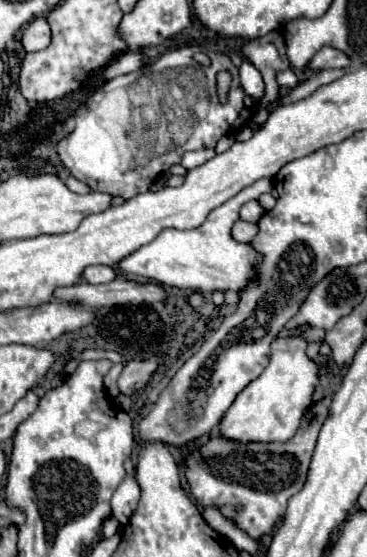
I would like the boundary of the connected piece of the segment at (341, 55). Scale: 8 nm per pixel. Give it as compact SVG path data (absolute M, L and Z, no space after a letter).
M323 46L311 60L311 68L315 70L325 70L325 68L345 68L349 66L349 56L337 48L331 46Z

